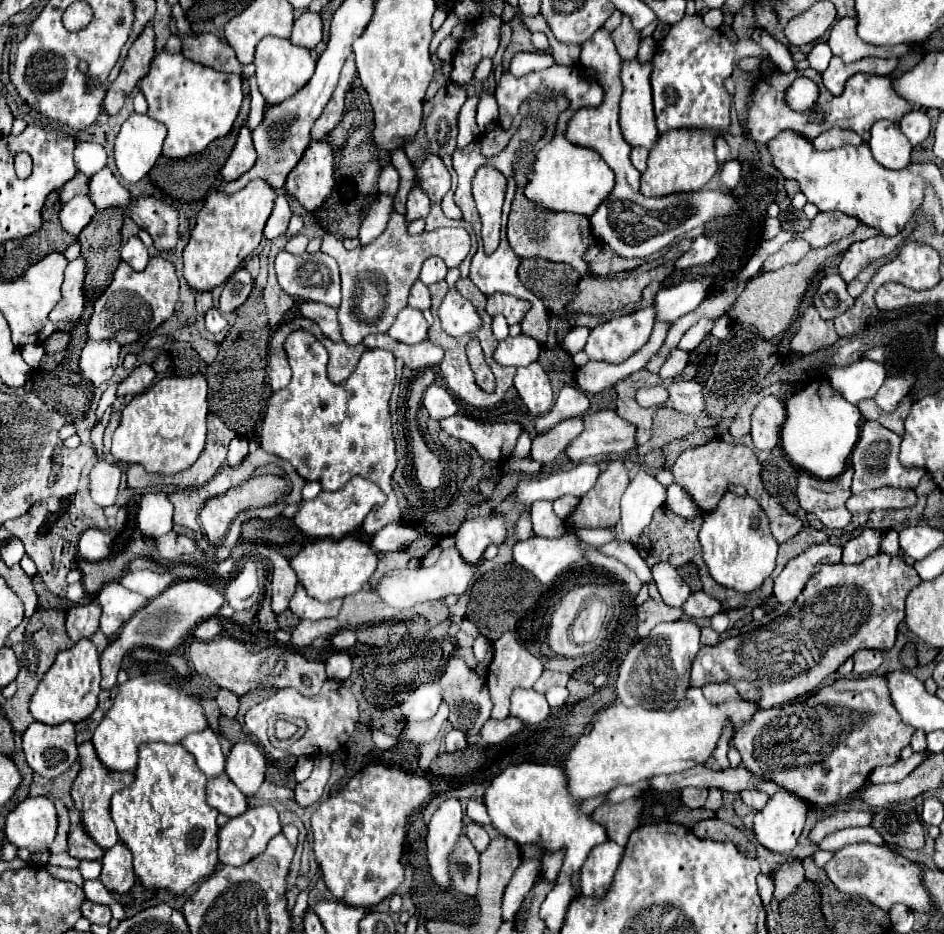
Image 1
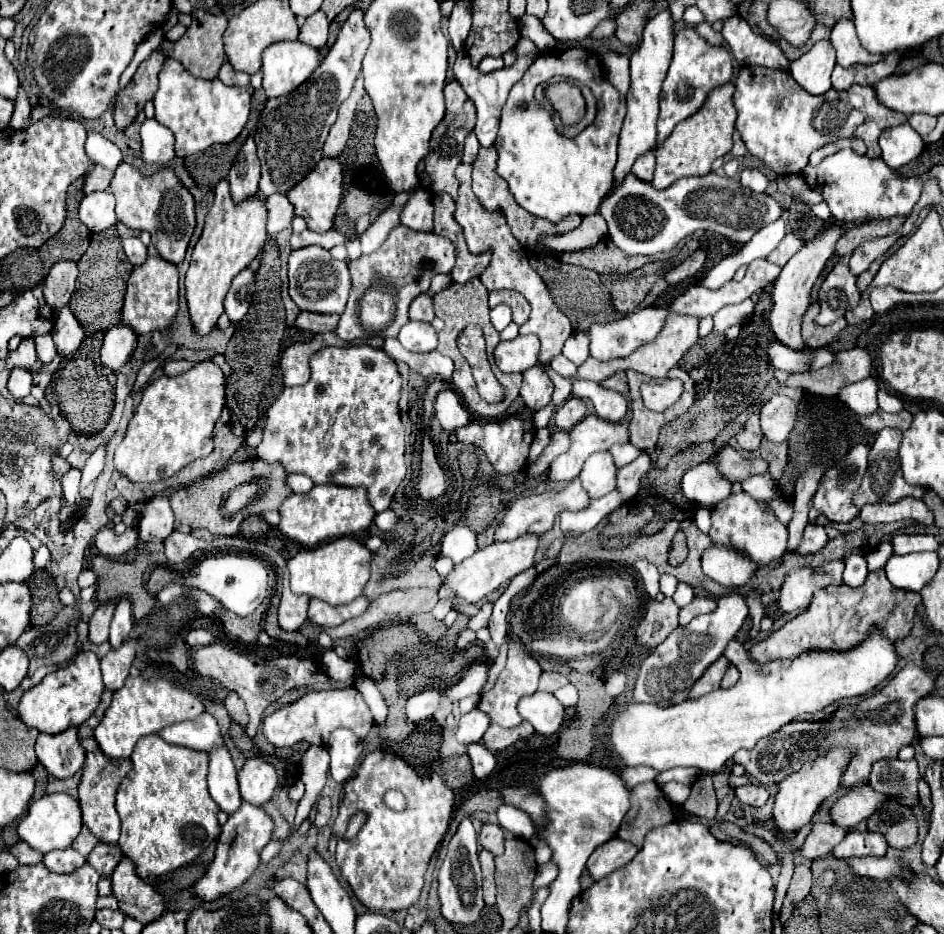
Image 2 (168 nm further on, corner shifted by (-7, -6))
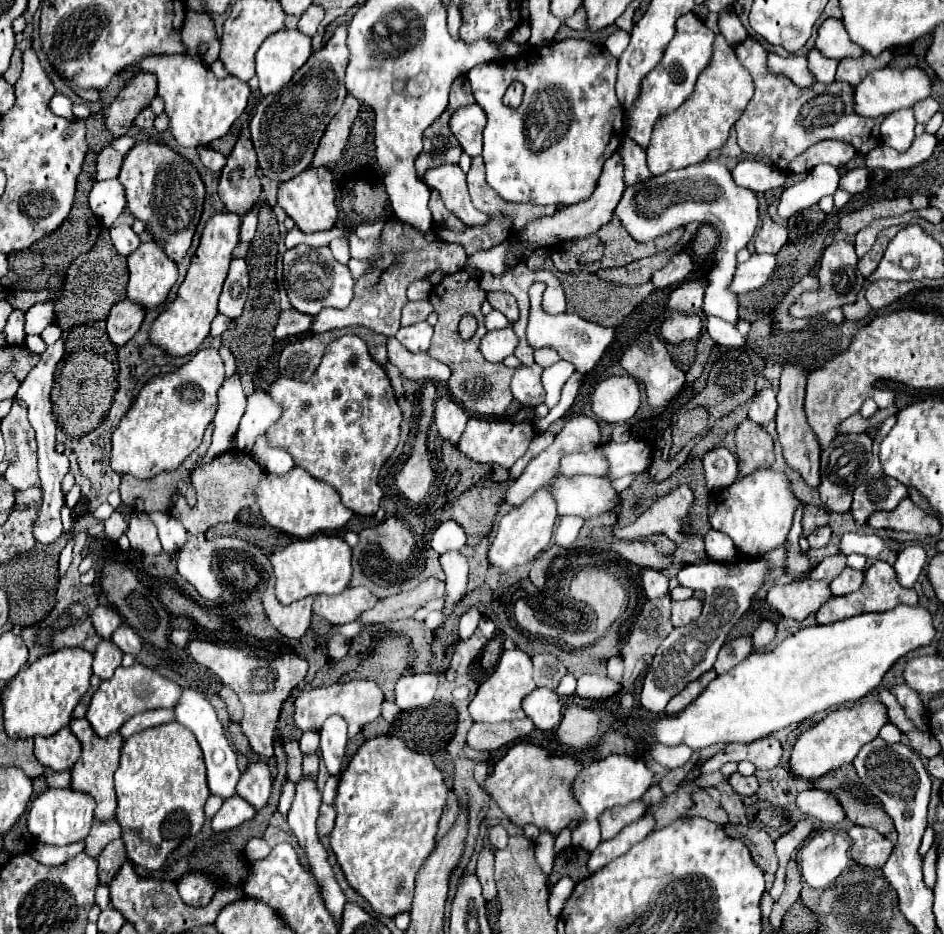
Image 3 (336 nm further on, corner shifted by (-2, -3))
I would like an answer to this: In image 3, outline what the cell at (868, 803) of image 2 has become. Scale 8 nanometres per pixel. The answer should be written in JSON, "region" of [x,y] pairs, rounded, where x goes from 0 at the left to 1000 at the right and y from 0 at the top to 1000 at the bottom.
{"region":[[[860,844],[860,846],[847,848],[843,854],[843,861],[845,865],[850,865],[854,874],[875,882],[890,882],[892,878],[896,878],[896,869],[883,848]]]}

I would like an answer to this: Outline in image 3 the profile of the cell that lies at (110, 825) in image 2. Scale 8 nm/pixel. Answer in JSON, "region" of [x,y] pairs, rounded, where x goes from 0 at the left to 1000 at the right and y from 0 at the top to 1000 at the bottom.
{"region":[[[76,771],[74,779],[78,784],[78,788],[85,792],[87,797],[87,809],[85,814],[78,818],[76,822],[76,846],[81,848],[89,848],[93,852],[100,854],[102,859],[102,867],[100,867],[100,876],[106,880],[117,880],[123,876],[123,852],[121,852],[121,827],[125,822],[125,814],[127,814],[127,803],[131,797],[129,788],[117,788],[117,792],[108,792],[102,788],[102,784],[95,779],[93,771]]]}

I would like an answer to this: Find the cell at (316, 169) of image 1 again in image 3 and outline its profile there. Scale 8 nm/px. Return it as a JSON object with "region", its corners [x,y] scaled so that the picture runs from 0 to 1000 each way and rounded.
{"region":[[[345,178],[339,180],[324,180],[324,184],[318,184],[305,195],[299,195],[294,201],[294,218],[301,223],[301,227],[314,238],[314,242],[324,248],[337,248],[337,246],[350,246],[356,238],[358,225],[356,225],[356,203],[352,195],[352,184]]]}

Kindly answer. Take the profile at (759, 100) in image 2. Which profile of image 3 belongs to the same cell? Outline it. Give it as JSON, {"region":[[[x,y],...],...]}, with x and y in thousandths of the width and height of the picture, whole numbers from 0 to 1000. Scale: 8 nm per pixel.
{"region":[[[797,41],[784,45],[778,56],[799,86],[799,103],[778,135],[782,143],[782,156],[790,165],[814,167],[824,182],[833,182],[843,167],[871,150],[900,152],[907,163],[915,167],[932,154],[932,133],[936,126],[919,128],[907,122],[905,94],[900,90],[881,88],[879,92],[862,90],[858,94],[845,94],[841,88],[833,86],[833,81],[814,77],[811,54]]]}

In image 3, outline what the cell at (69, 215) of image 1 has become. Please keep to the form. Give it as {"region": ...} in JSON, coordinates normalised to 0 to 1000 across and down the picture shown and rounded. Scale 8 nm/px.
{"region":[[[121,191],[112,195],[102,195],[93,208],[93,221],[100,231],[104,231],[106,238],[117,244],[133,223],[133,212],[125,193]]]}

